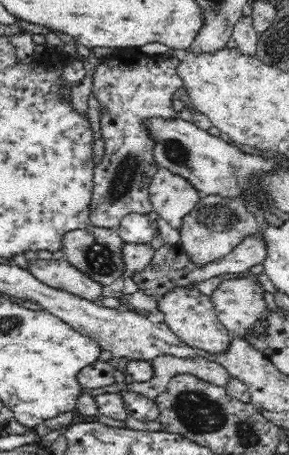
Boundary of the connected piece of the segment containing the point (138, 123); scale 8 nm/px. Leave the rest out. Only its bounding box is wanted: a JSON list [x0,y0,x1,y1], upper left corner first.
[90,52,183,228]

